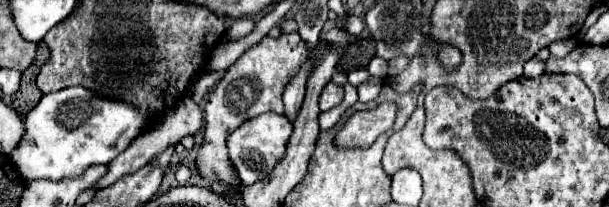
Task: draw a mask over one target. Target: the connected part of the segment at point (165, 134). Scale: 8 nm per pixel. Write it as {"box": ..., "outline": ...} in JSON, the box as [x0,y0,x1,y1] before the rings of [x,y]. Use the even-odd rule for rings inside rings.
{"box":[92,96,202,190],"outline":[[[186,96],[180,98],[180,102],[176,102],[176,108],[170,110],[170,114],[166,116],[166,120],[164,120],[158,128],[154,128],[154,130],[138,136],[138,138],[130,144],[130,148],[128,148],[126,152],[122,152],[116,160],[112,160],[112,162],[108,164],[108,174],[106,174],[104,178],[100,178],[100,182],[96,182],[96,186],[94,186],[92,190],[106,188],[106,186],[114,184],[118,178],[140,170],[140,166],[144,166],[144,164],[150,162],[150,158],[154,158],[156,154],[164,152],[170,144],[180,142],[180,134],[194,134],[196,130],[200,130],[200,126],[202,126],[202,112],[200,112],[198,104],[196,104],[192,98],[186,98]]]}

